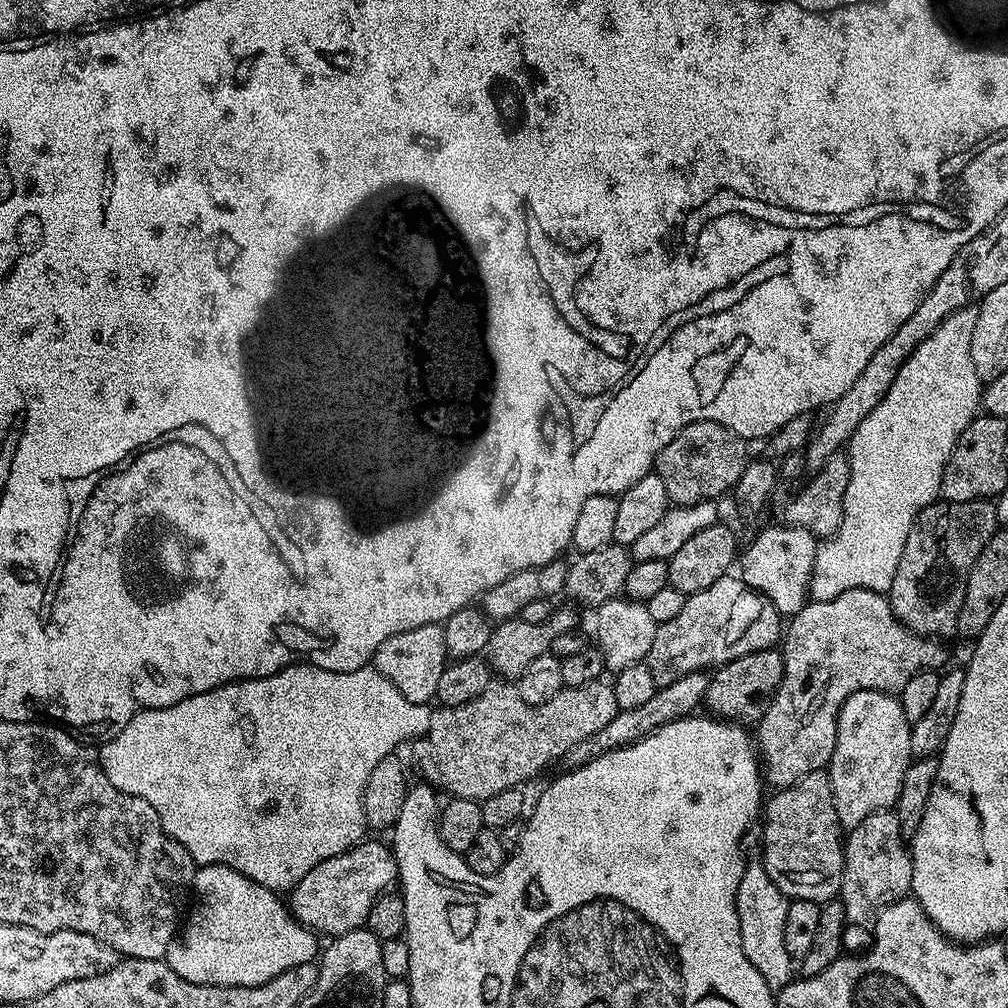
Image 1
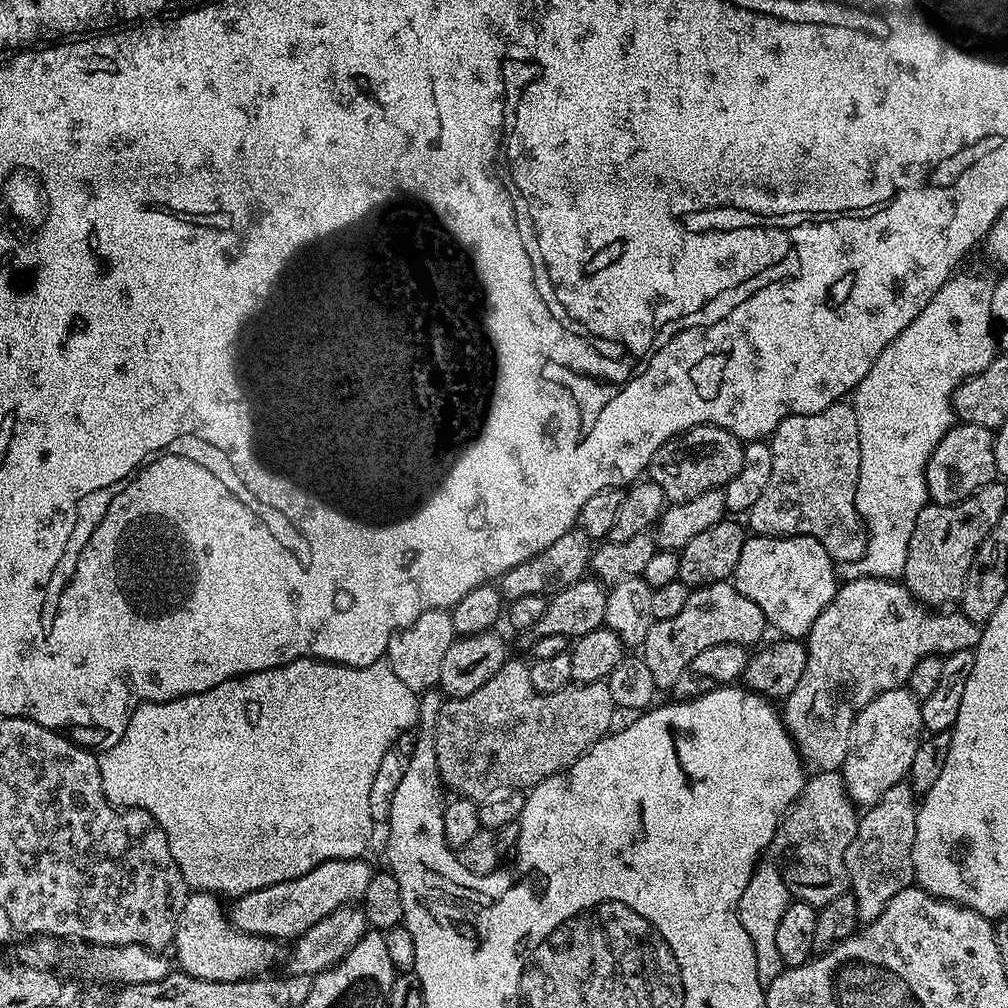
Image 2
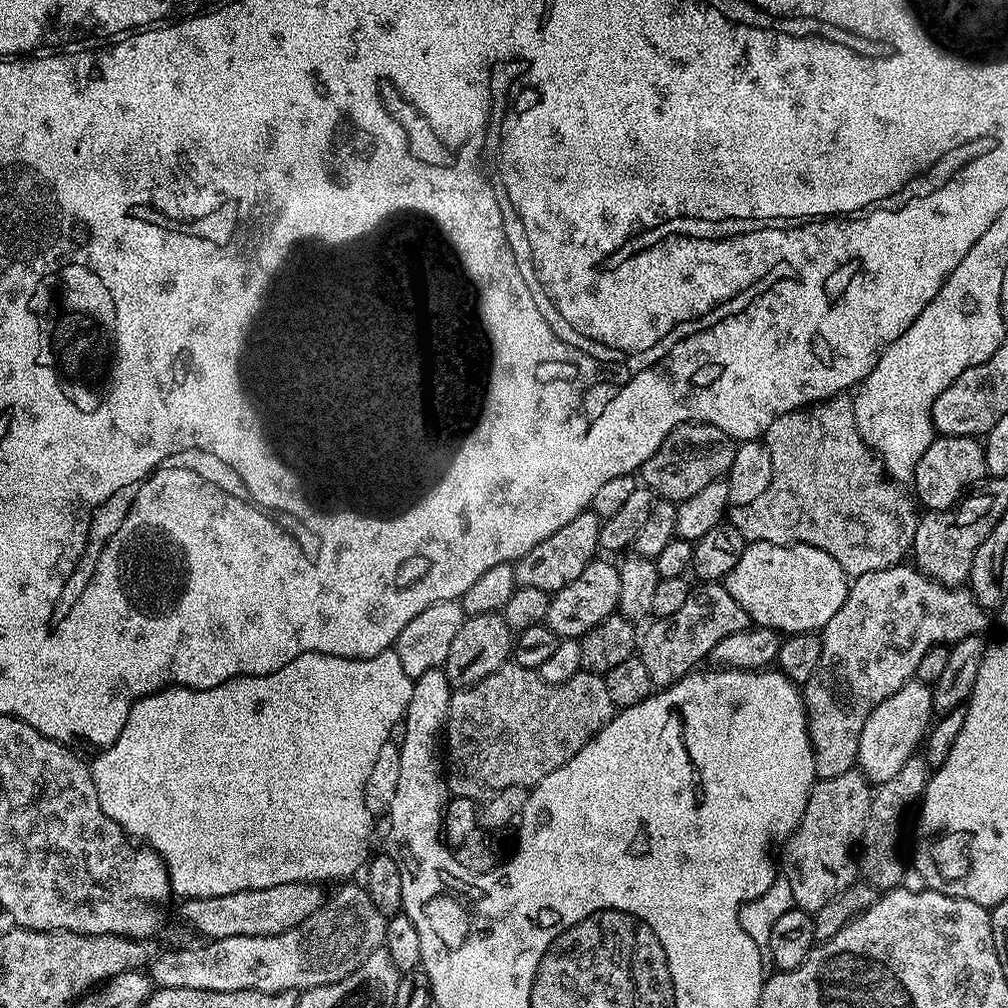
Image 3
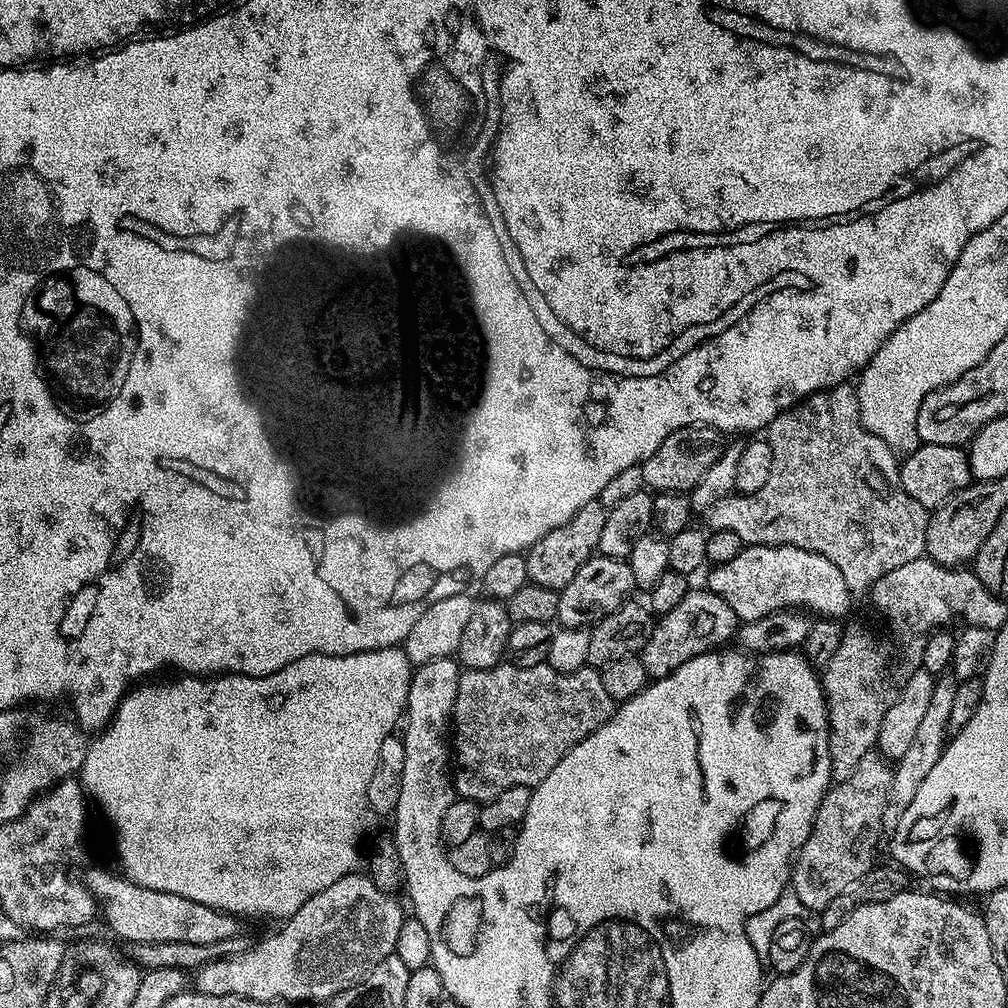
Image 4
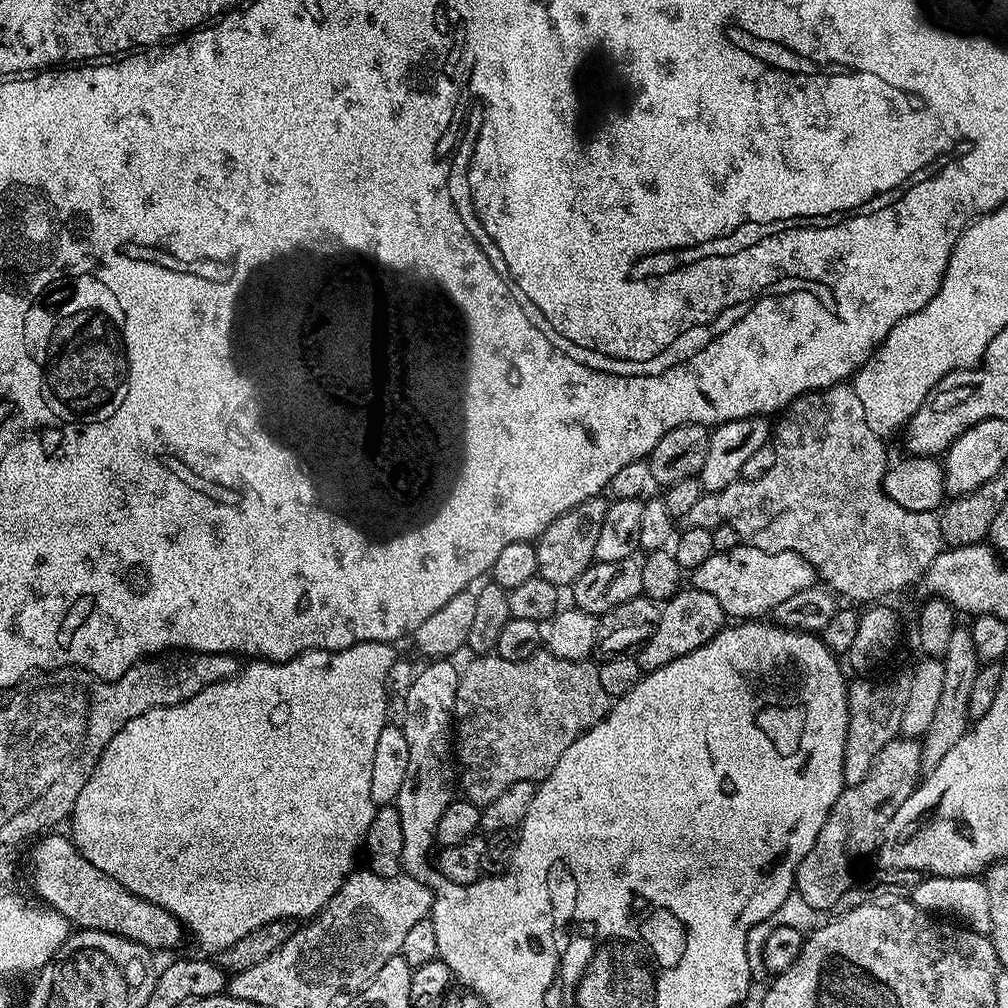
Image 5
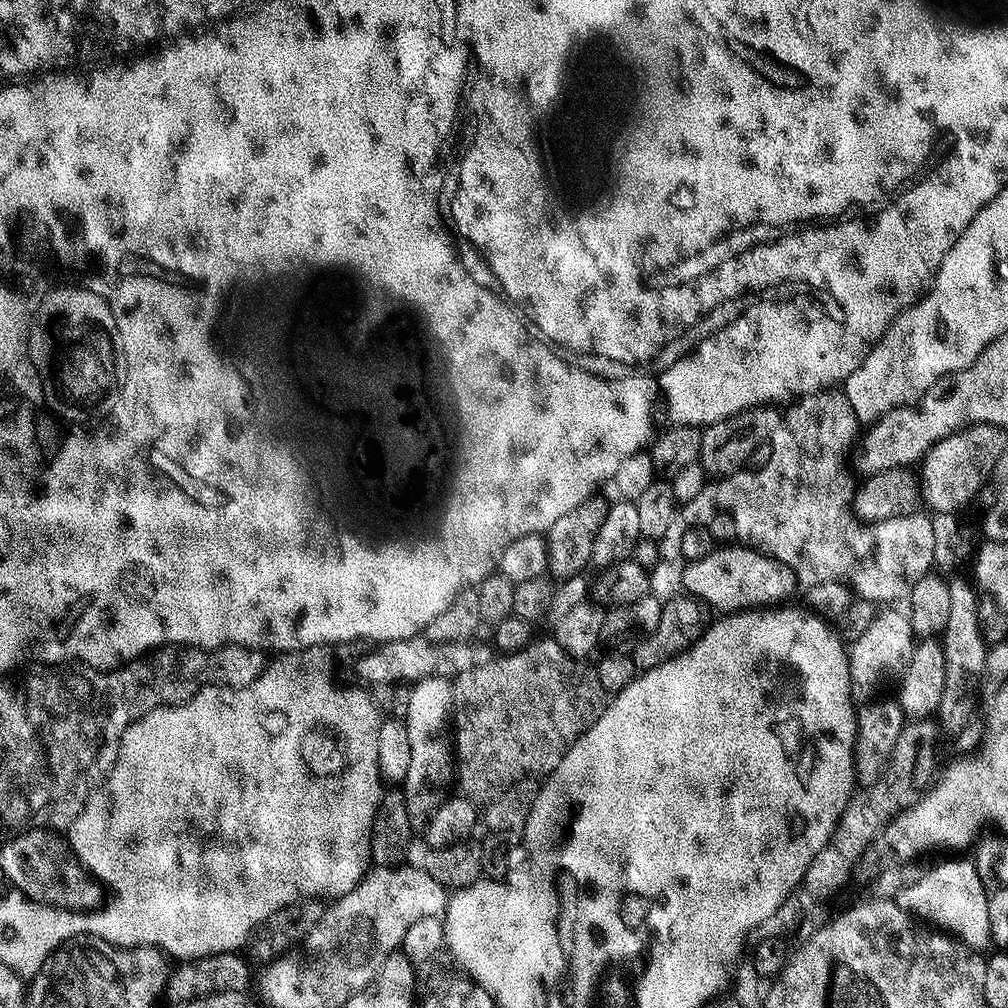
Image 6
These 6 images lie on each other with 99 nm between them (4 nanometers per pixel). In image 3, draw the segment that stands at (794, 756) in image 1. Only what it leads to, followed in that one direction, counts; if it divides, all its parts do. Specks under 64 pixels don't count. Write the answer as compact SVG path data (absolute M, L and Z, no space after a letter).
M901 562L895 564L893 568L874 570L870 574L862 574L855 577L848 585L846 602L842 602L838 614L834 614L834 618L830 618L828 625L819 633L820 641L822 642L822 658L820 659L818 670L814 670L814 674L802 685L804 709L808 715L808 733L810 734L810 742L812 743L814 758L816 759L817 777L821 780L838 778L838 774L846 774L853 771L857 767L858 738L862 734L862 726L866 726L866 718L870 718L870 710L874 710L874 706L878 706L878 702L886 702L886 698L890 698L890 694L902 690L902 686L906 686L906 682L915 677L918 670L918 662L922 662L922 654L926 654L926 650L930 650L939 644L951 646L967 636L979 636L987 633L988 616L989 613L974 599L967 587L940 584L936 580L931 580L925 572L921 572L919 568L908 562Z

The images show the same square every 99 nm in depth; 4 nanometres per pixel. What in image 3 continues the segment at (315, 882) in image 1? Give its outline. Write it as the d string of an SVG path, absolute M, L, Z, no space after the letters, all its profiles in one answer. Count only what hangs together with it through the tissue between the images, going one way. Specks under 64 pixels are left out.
M283 884L266 890L240 890L238 894L222 894L214 898L185 899L180 916L196 932L208 936L209 941L235 936L273 936L294 930L310 914L320 909L326 899L319 884Z

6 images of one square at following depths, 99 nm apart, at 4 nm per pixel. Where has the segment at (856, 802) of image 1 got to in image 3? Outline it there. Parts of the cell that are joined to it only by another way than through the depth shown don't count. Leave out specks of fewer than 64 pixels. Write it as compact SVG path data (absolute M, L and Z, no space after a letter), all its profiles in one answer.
M915 678L908 680L902 690L890 694L886 702L878 702L878 706L870 710L870 718L866 718L866 726L862 726L862 734L858 738L856 762L859 771L873 785L890 782L890 778L906 766L908 759L917 755L933 720L931 687Z

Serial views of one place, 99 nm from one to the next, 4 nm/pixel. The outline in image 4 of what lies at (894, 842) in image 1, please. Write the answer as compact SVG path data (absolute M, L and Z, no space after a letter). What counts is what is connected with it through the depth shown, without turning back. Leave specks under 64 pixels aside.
M951 674L941 675L937 679L928 709L924 713L921 724L918 725L918 735L914 737L914 743L906 749L906 754L902 754L900 760L895 761L888 805L884 808L885 825L895 825L906 810L906 806L910 806L910 802L914 802L914 794L918 794L918 790L922 787L922 781L930 774L930 770L934 770L938 758L942 758L944 746L950 739L948 723L957 683L956 677Z

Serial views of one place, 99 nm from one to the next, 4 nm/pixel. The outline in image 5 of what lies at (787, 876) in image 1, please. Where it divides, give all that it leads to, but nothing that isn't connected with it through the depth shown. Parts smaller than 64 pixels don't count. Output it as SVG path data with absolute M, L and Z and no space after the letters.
M897 738L886 742L866 778L862 782L850 784L834 802L810 854L802 858L796 871L795 891L806 898L810 906L821 910L831 910L834 902L854 886L852 875L860 860L879 849L888 823L898 814L898 806L910 798L912 791L922 779L922 754L920 740L916 738Z

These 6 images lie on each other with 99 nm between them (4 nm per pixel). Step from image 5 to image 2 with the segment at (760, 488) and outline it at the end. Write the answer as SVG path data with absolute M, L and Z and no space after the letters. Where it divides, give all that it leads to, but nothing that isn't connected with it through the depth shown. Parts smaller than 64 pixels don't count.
M848 402L826 406L814 414L788 416L770 437L772 453L776 456L770 483L746 513L746 524L753 533L762 536L813 536L841 565L860 560L868 545L868 529L856 509L856 487L860 473L860 439L855 407Z

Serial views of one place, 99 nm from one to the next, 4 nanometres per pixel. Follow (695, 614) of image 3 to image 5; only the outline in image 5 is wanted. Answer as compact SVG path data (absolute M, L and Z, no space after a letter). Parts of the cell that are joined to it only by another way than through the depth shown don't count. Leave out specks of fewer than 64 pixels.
M691 586L685 587L661 607L654 634L650 634L650 638L639 649L641 673L647 674L658 670L674 662L674 658L682 658L690 654L690 650L698 650L698 646L710 642L710 638L717 636L725 624L726 617L722 606L718 606L718 602L711 594Z

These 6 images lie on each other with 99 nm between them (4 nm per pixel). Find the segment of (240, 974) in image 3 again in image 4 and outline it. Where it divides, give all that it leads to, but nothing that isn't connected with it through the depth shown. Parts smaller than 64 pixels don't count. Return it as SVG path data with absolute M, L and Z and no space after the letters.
M359 871L338 878L334 886L326 886L310 902L303 904L295 914L279 925L273 936L253 943L239 956L224 956L220 960L211 960L195 969L195 991L202 994L218 994L219 996L237 996L250 998L258 1002L278 1000L313 1000L319 1002L337 996L340 992L350 990L356 984L367 980L368 975L387 956L393 955L398 942L398 930L406 919L406 908L396 901L391 892L378 890L374 882Z

